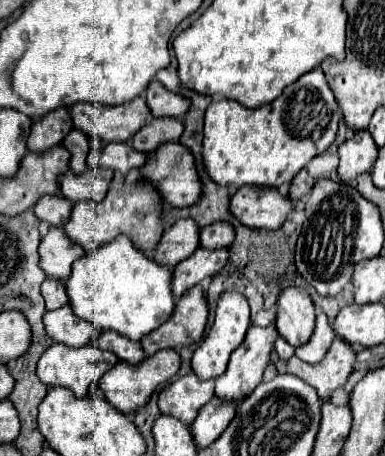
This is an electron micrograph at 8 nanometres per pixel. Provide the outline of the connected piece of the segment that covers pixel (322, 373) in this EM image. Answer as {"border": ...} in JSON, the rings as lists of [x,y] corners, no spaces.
{"border":[[[334,338],[328,354],[318,364],[306,364],[300,358],[292,356],[290,360],[276,360],[274,368],[278,374],[298,376],[300,380],[316,388],[318,396],[326,400],[336,388],[346,384],[352,372],[354,360],[356,356],[354,356],[352,346],[340,338]]]}

